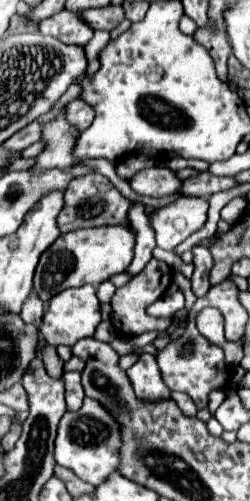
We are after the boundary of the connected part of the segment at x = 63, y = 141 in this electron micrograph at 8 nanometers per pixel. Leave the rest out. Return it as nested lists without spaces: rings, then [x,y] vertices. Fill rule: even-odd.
[[[63,112],[53,122],[45,124],[43,140],[47,142],[47,148],[45,148],[45,152],[41,152],[37,156],[35,170],[63,168],[65,172],[69,172],[71,164],[81,162],[81,160],[75,160],[75,156],[71,156],[71,148],[73,148],[77,136],[79,136],[79,132],[71,130],[71,124],[67,124],[63,120]]]

